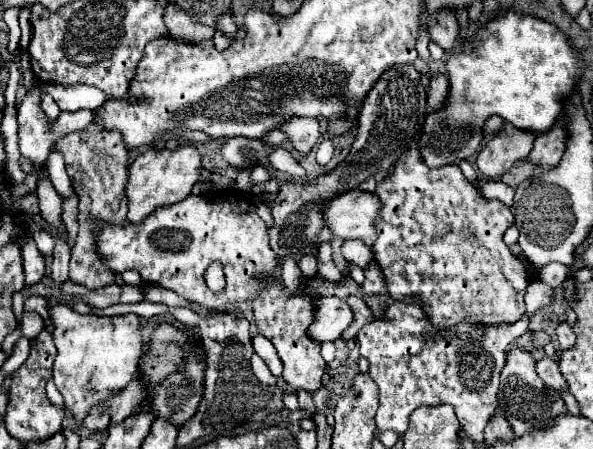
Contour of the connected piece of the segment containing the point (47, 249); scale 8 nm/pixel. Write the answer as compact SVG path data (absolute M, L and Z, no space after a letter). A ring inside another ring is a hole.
M34 231L32 235L34 235L34 241L36 241L36 245L38 245L38 249L40 249L42 255L52 255L54 253L54 239L48 237L48 233Z

